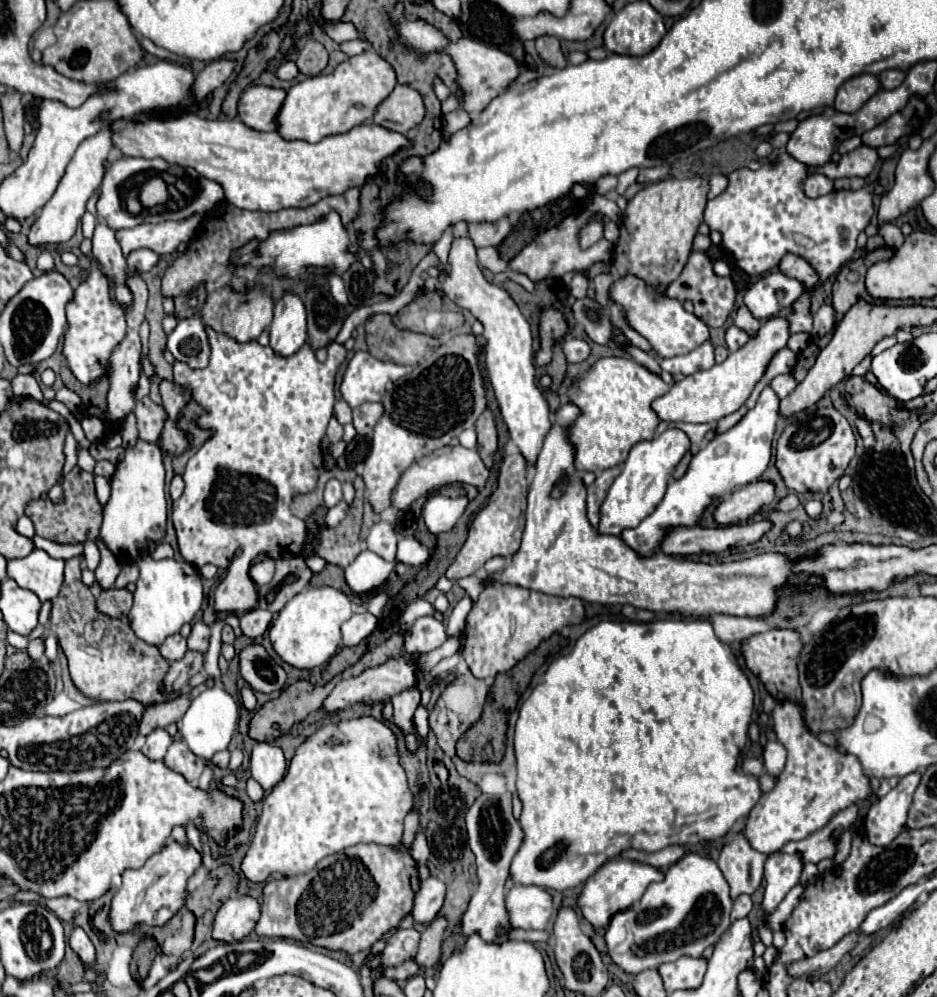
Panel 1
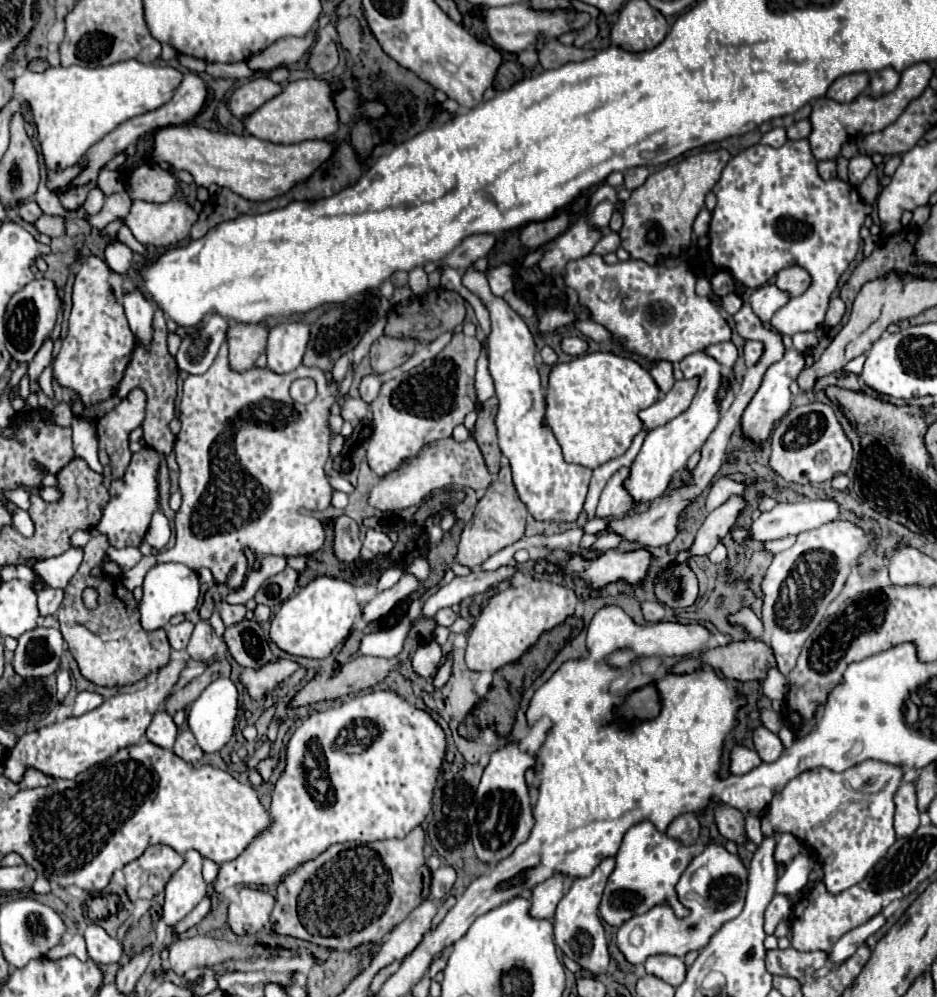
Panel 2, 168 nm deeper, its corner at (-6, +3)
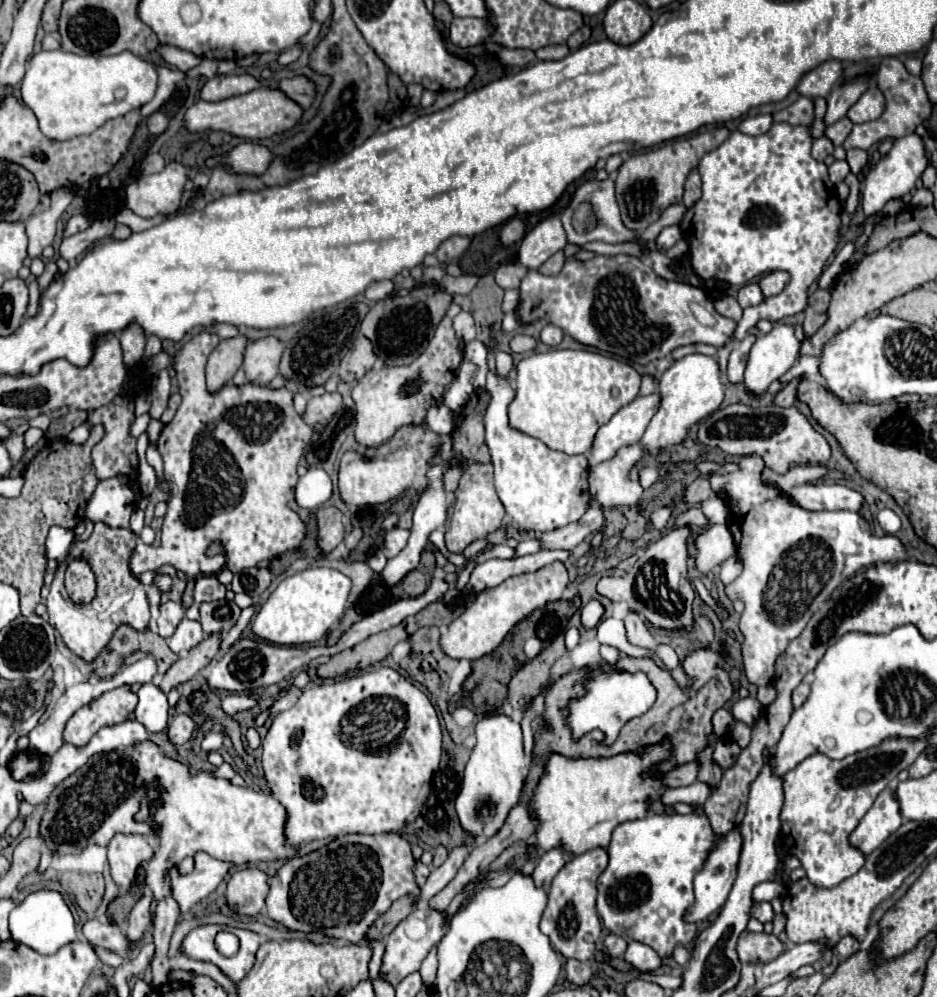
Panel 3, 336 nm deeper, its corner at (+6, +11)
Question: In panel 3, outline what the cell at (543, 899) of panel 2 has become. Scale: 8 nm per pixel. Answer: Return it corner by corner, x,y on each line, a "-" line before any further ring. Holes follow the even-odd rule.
556,846
556,848
552,848
552,850
548,850
548,852
544,852
542,856
540,856
540,860
538,860
538,864
536,864
536,868
534,868
534,872
532,872
532,878
534,878
534,882
540,886
540,888
550,888
550,884
552,884
552,880
554,880
554,876
560,872
560,868
566,864
566,860
564,860
564,848
562,846

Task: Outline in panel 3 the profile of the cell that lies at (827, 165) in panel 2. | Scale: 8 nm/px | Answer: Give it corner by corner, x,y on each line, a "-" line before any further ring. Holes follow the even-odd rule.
820,136
820,138
814,140
814,144
812,144
812,156
818,162
824,162
824,158
830,156
832,152
834,152
834,144
826,136

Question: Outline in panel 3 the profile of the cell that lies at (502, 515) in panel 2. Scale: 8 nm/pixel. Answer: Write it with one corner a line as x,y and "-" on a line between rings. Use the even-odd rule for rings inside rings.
470,462
462,478
458,482
458,488
454,492
454,512
450,518
450,528
446,530
446,548
450,552
462,552
470,542
484,538
486,534
500,528
504,518
502,502
498,500
498,494
494,490
494,468
492,464
476,464

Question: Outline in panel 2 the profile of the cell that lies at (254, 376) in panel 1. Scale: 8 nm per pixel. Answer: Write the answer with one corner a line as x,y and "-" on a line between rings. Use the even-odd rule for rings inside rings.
222,344
214,364
210,366
210,370
202,376
188,376
184,380
184,392
182,392
182,402
180,402
180,408
178,408
178,420
182,422
182,428
180,428
180,434
176,438
176,446
174,446
174,452
176,452
176,460
178,460
178,466
180,466
180,492
182,492
182,506
180,510
176,512
176,546
172,550
164,550
157,554
151,554
149,556
143,556
142,560
126,570
122,574
122,582
128,590
134,590
136,586
142,586
142,580
146,576
146,572
158,564
158,562
182,562
186,564
188,568
192,570
200,570
202,566
206,568
212,568
214,572
214,578
216,582
222,580
222,574
220,574
220,564
218,562
212,562
210,566
210,548
234,548
234,546
250,546
250,540
254,540
254,536
250,538
250,526
256,526
256,556
264,556
264,554
278,554
278,556
308,556
308,554
314,554
322,544
324,544
324,528
320,524
320,520
316,520
314,516
306,516
306,514
300,514
300,508
312,508
310,504
310,494
328,494
328,490
332,488
328,484
328,478
326,478
326,472
324,472
324,464
328,460
328,442
330,442
330,428
328,428
328,418
330,418
330,410
332,410
332,404
340,400
340,386
334,382
334,380
326,380
324,372
320,368
310,368
310,366
304,366
300,364
296,370
292,372
286,372
286,374
276,374
272,372
270,368
258,368
258,366
252,366
244,372
236,372
230,368
230,360
228,360
228,348
226,344
-
302,376
310,376
316,380
318,384
318,394
316,398
310,402
310,404
298,404
290,398
290,384
296,380
296,378
302,378

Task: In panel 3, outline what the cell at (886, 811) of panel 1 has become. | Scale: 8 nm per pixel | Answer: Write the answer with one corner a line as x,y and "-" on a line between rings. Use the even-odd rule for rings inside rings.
886,788
878,794
872,808
864,814
858,826
850,832
850,846
858,848
864,856
876,850
890,834
894,834
902,824
902,814
898,812
898,800
894,800
894,790

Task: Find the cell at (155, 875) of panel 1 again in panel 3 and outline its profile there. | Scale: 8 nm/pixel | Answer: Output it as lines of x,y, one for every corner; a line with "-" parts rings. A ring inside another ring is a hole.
116,834
108,842
108,862
114,882
120,886
122,892
126,892
136,876
136,870
140,862
150,860
154,856
154,850
150,846
150,840
140,834

